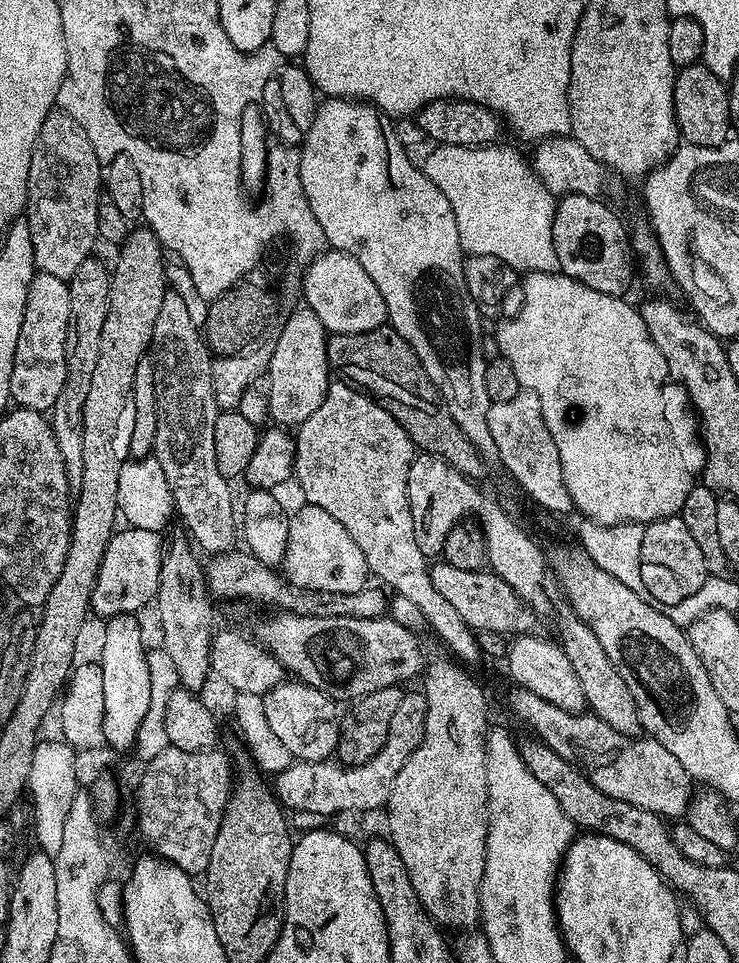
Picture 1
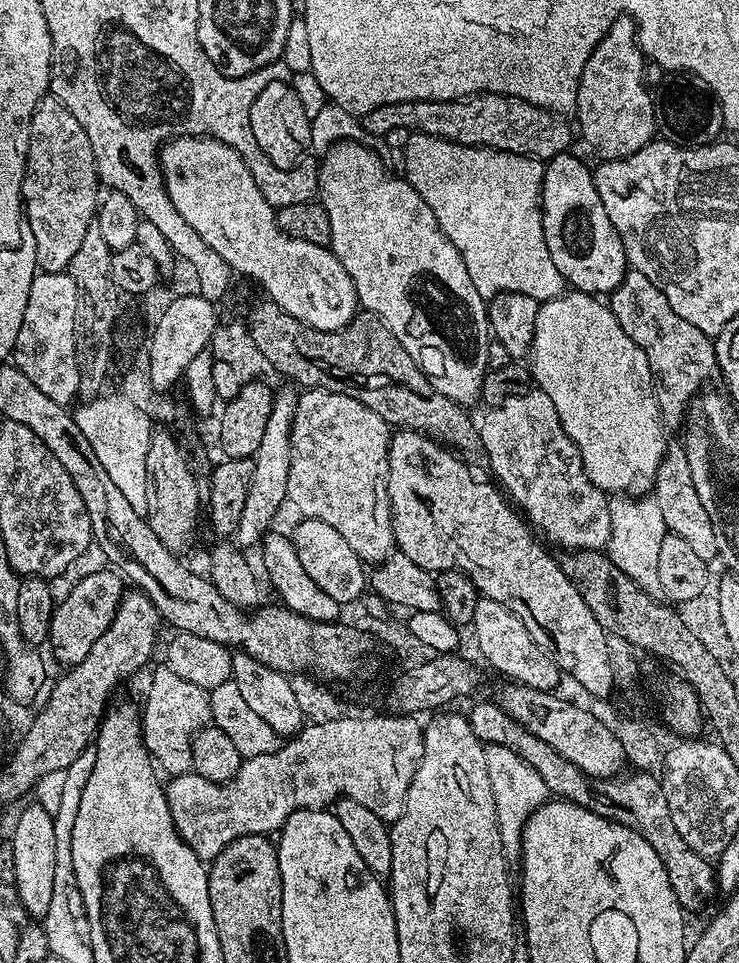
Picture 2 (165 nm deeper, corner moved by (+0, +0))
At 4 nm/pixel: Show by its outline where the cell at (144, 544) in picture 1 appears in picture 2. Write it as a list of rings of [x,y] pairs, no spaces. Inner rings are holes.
[[[104,568],[101,572],[92,572],[89,576],[84,576],[68,593],[64,596],[64,601],[60,600],[53,610],[52,621],[50,622],[50,647],[56,655],[56,660],[63,666],[80,664],[86,654],[106,634],[106,630],[116,617],[117,610],[120,609],[120,601],[126,595],[126,589],[120,585],[122,576],[119,571]]]

